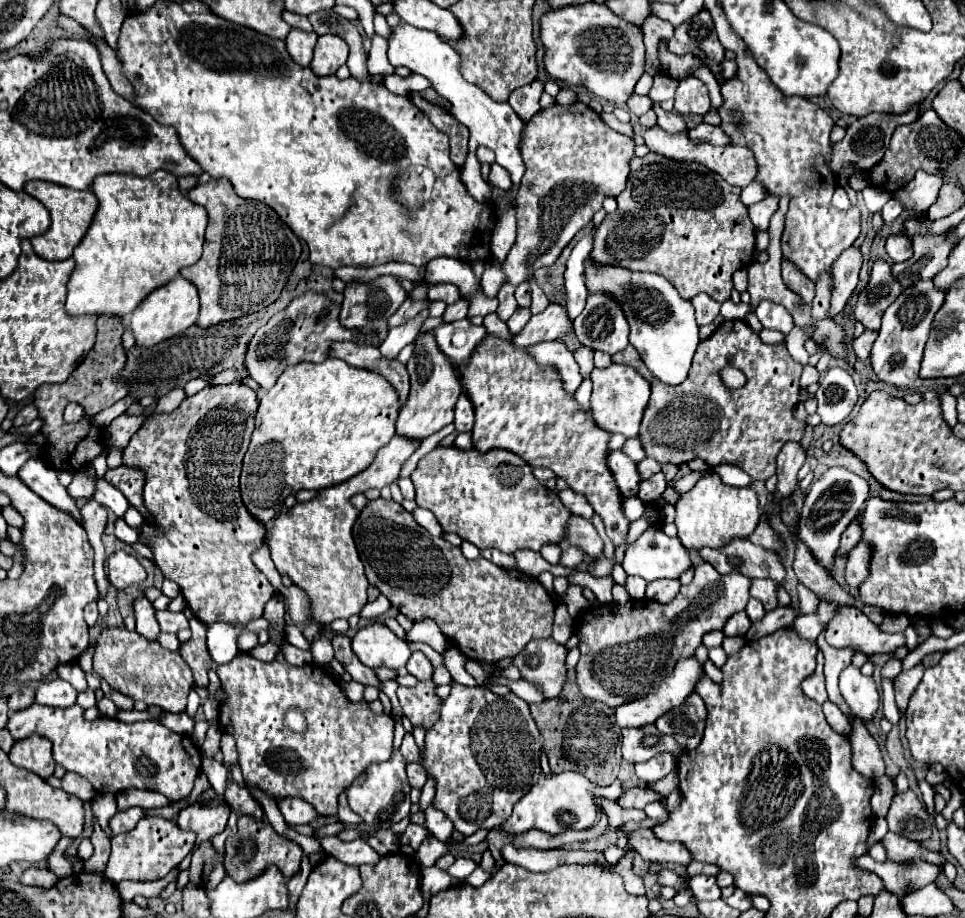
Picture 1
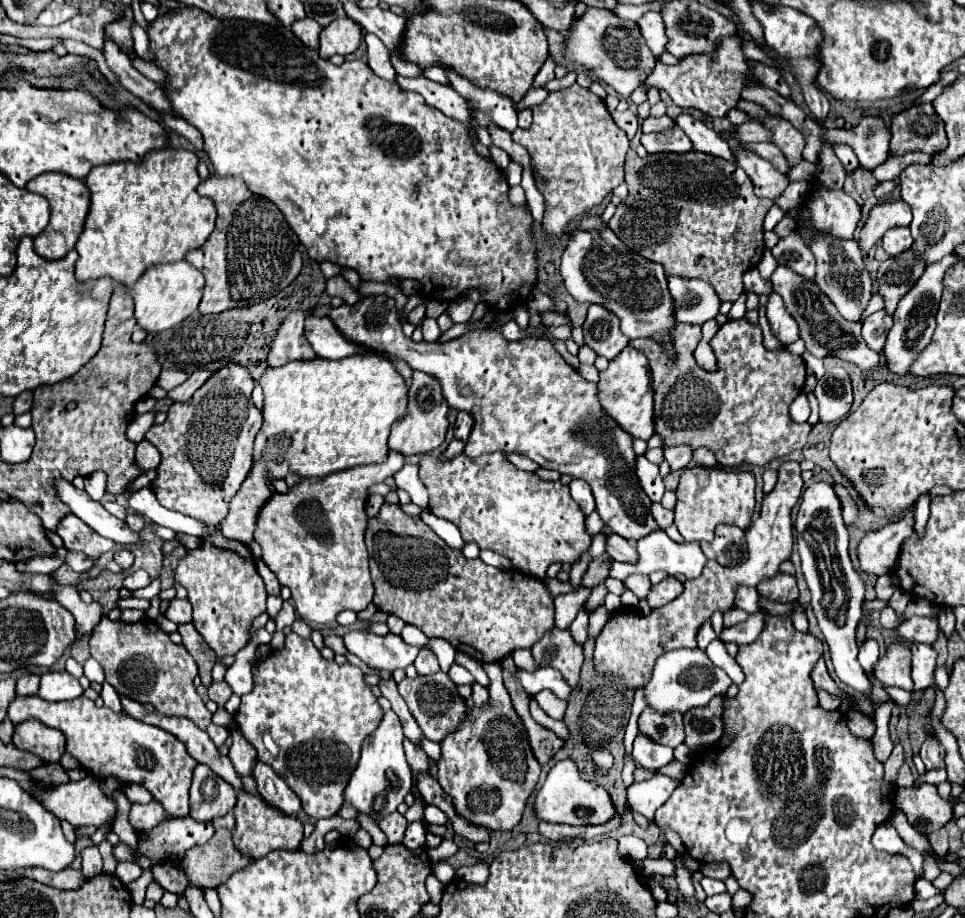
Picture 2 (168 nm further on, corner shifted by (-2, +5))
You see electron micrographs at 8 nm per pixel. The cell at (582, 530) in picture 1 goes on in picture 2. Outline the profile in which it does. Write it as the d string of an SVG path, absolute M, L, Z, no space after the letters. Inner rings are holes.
M607 533L605 547L607 547L607 553L615 561L629 561L631 563L631 559L635 559L635 545L615 533Z

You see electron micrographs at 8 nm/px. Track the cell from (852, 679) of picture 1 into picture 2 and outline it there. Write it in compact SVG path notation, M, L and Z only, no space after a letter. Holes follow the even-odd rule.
M831 481L811 483L801 497L799 515L795 521L797 549L803 563L803 575L811 591L811 607L829 643L835 673L845 685L869 697L873 683L869 681L869 677L865 675L865 671L861 669L857 661L857 643L855 643L855 631L861 619L865 583L859 579L859 573L851 565L851 559L847 553L849 535L847 535L841 513L843 509L835 493L835 483Z

